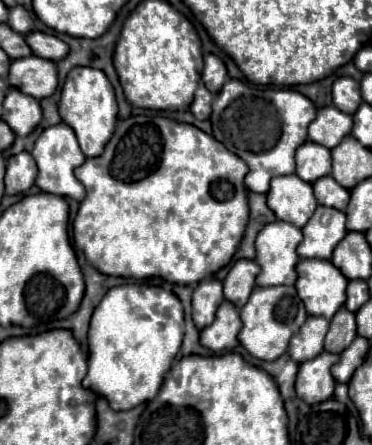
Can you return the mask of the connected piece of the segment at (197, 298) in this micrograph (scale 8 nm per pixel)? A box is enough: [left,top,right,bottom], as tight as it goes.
[193,276,223,330]

